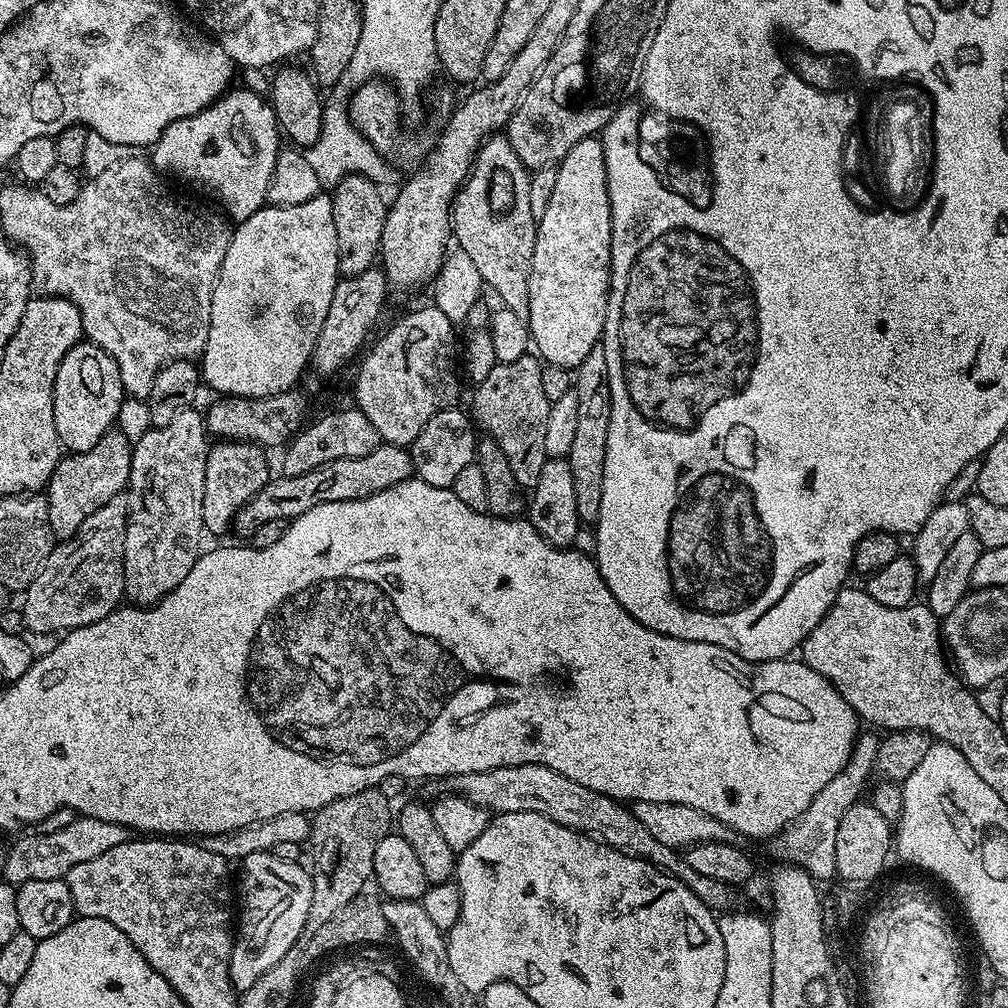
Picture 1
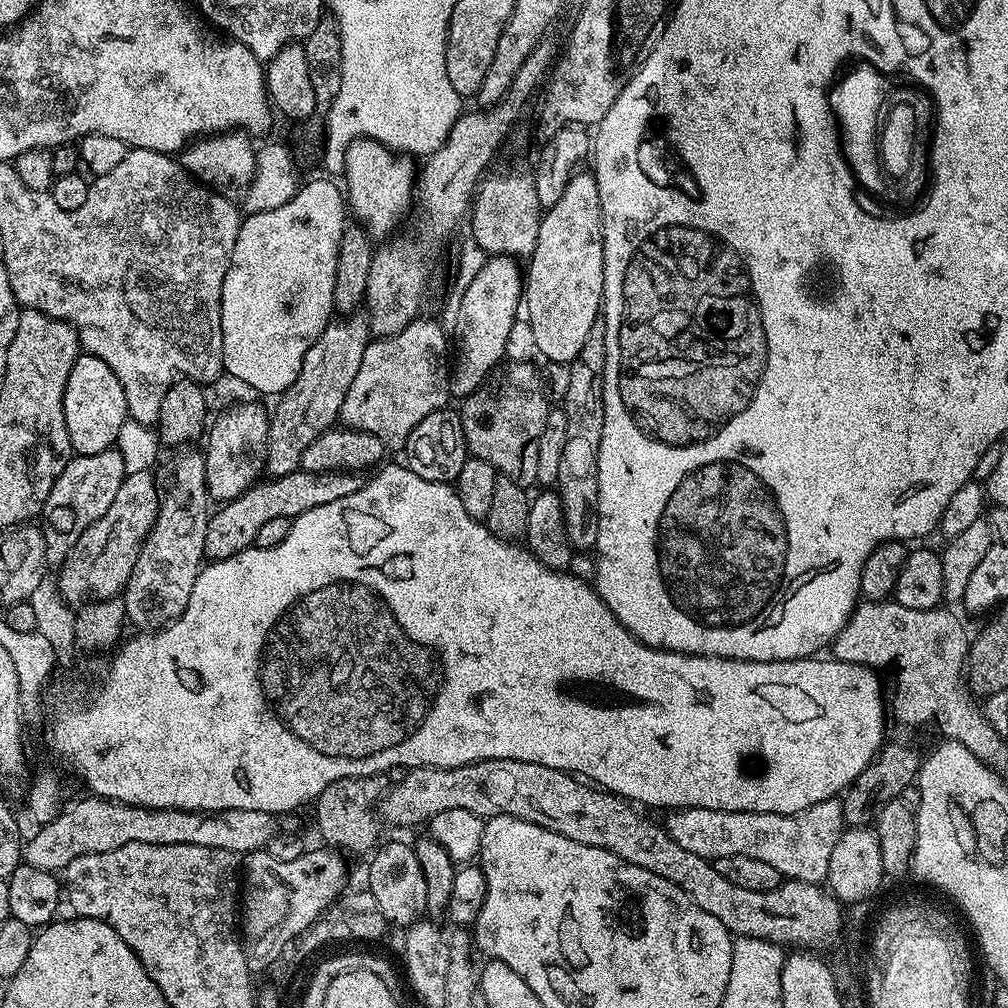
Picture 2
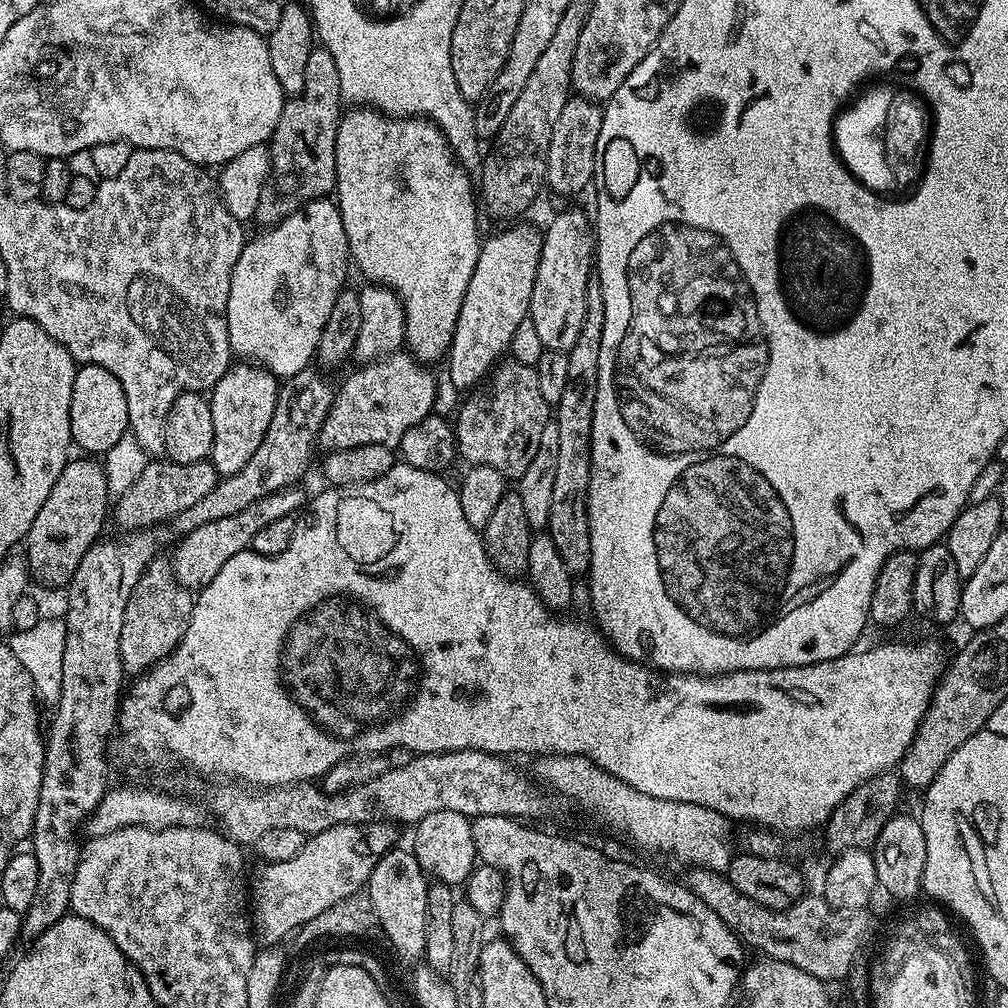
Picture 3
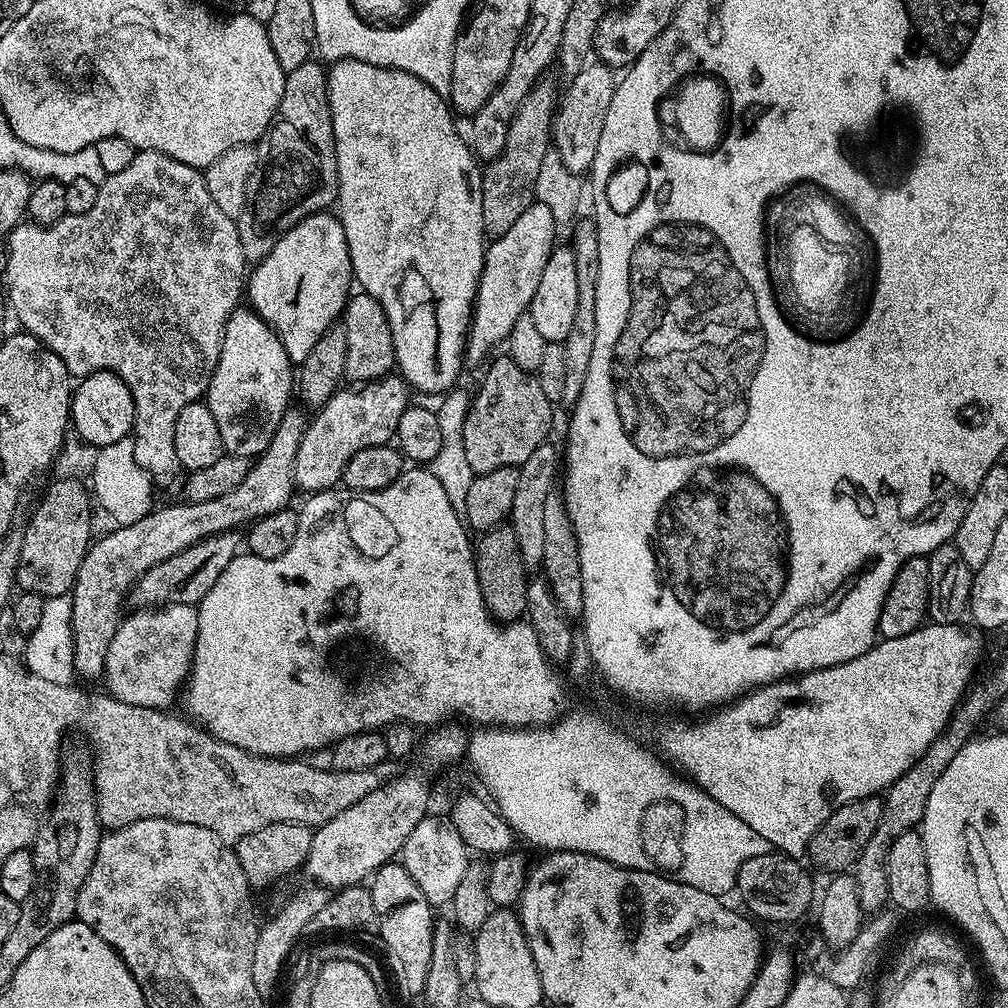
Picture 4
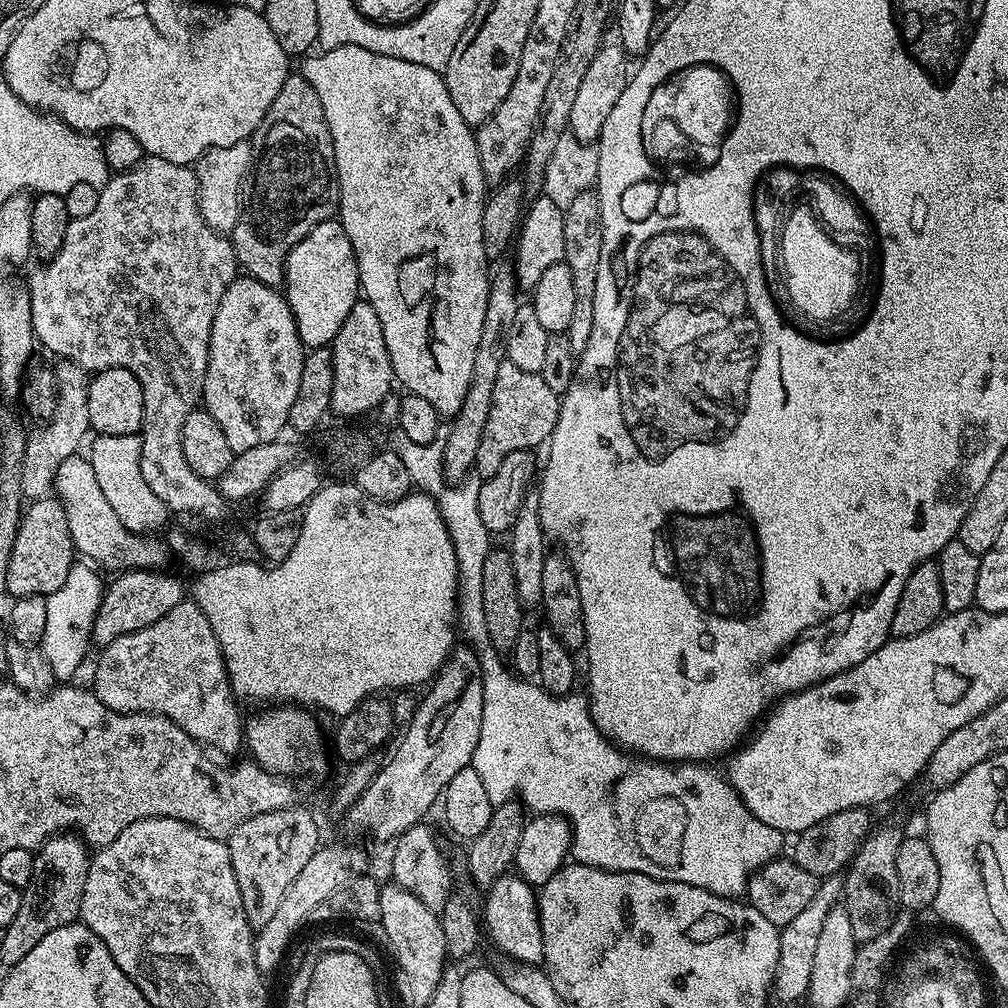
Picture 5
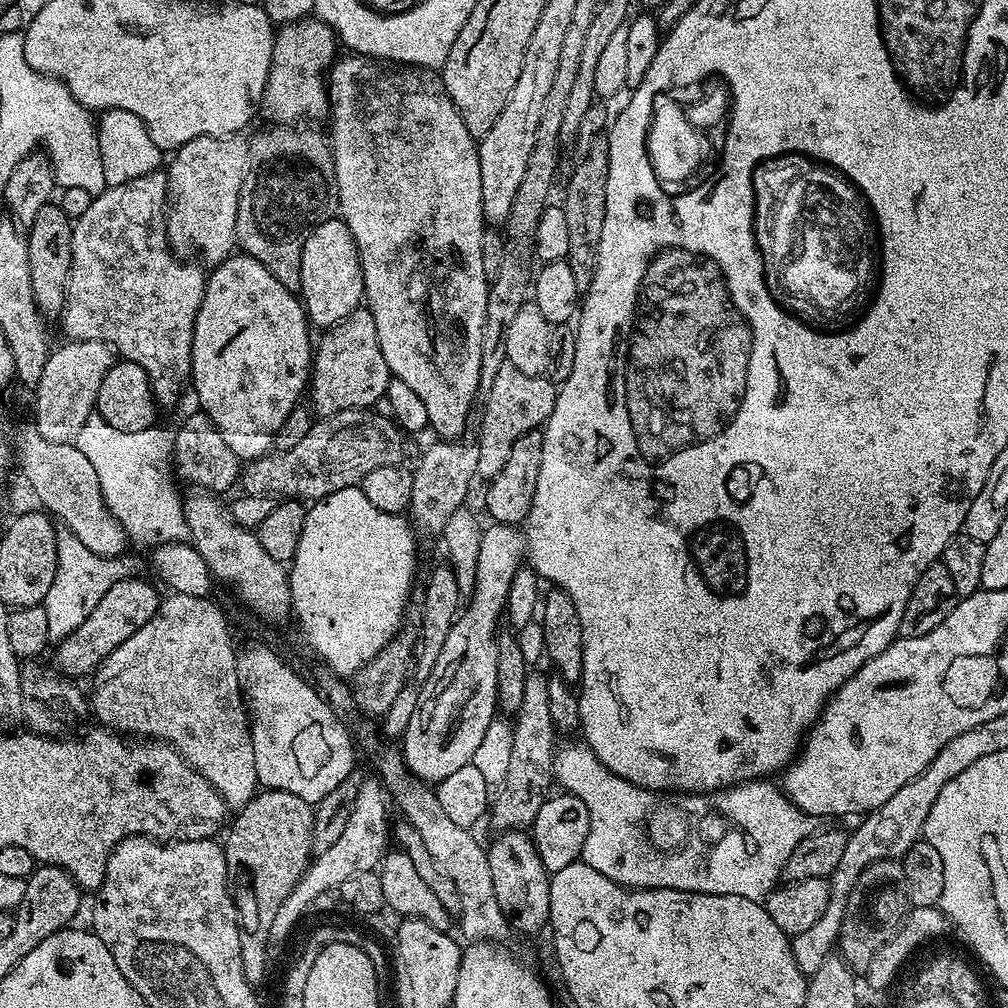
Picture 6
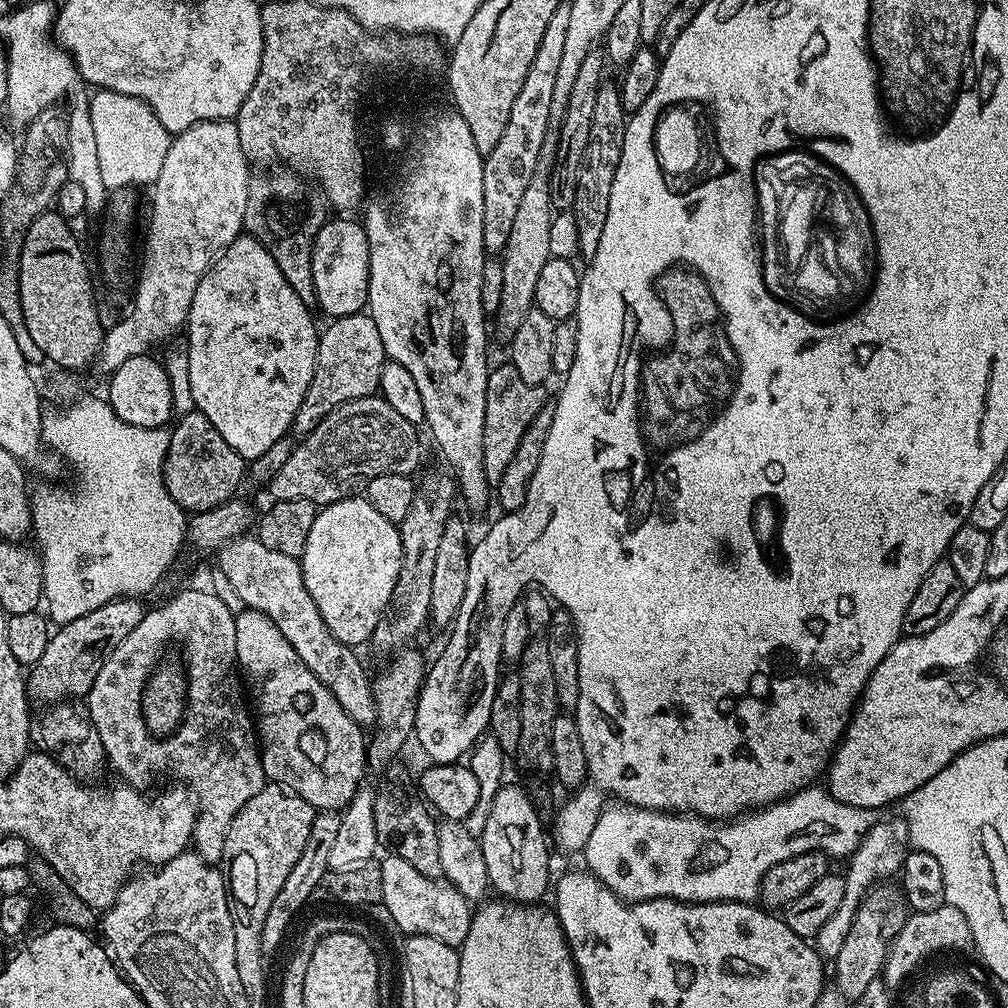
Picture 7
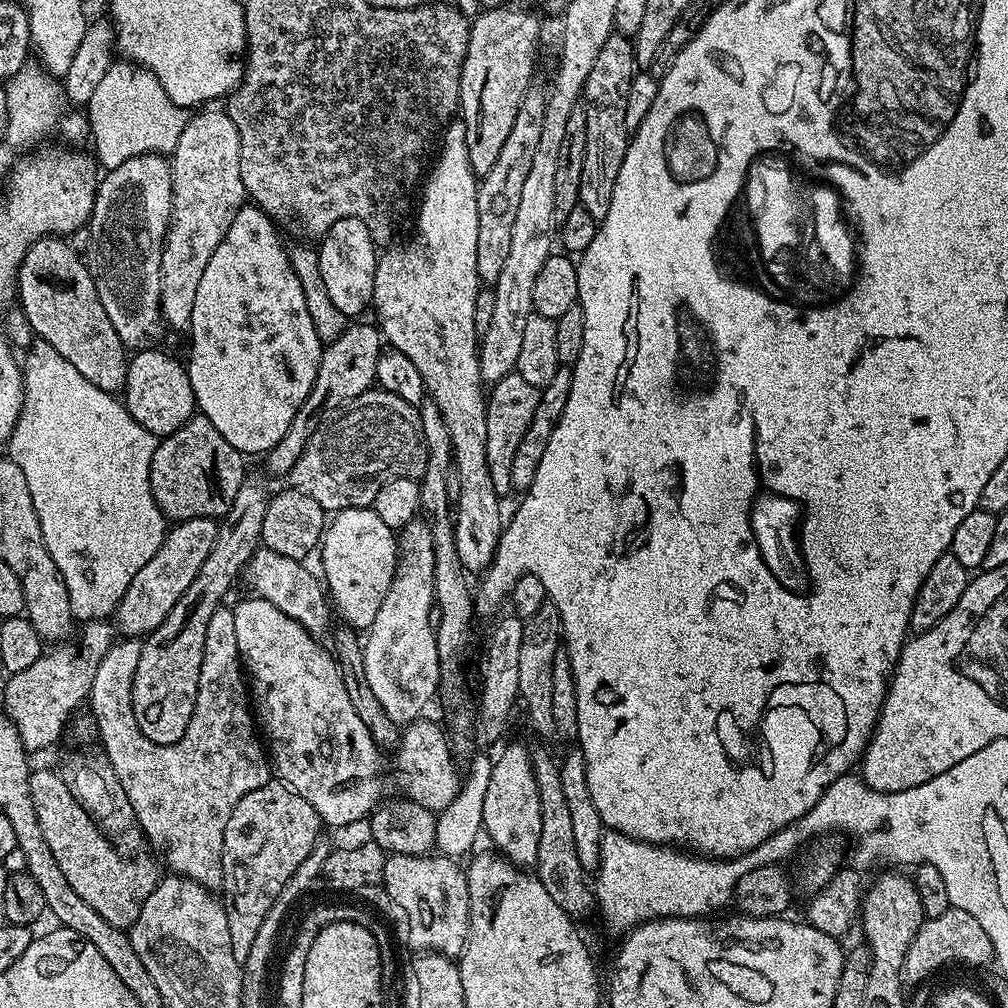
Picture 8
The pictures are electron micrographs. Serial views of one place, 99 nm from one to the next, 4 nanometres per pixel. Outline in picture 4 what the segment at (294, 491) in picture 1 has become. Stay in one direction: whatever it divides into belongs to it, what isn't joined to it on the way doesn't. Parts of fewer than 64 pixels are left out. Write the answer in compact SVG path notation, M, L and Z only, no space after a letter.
M239 531L223 532L217 536L206 538L178 554L174 558L166 558L158 562L158 566L150 566L146 574L136 580L130 593L131 603L136 603L137 609L149 606L163 606L165 604L199 605L206 594L210 594L210 586L218 582L218 574L230 566L230 562L238 555L242 548L242 536Z

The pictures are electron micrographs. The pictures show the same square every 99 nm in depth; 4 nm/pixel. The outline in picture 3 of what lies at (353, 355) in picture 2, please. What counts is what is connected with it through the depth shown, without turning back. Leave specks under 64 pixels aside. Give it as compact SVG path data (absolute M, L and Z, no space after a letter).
M309 366L298 374L287 377L279 385L274 418L270 418L266 438L262 438L262 443L258 445L258 450L254 450L250 462L246 462L246 466L242 466L238 474L217 479L214 490L210 490L206 498L201 498L199 502L194 502L194 506L178 513L174 517L177 533L198 530L198 526L206 526L206 522L238 514L238 510L246 510L246 506L258 502L258 498L266 498L266 494L274 494L278 490L301 483L300 479L308 472L312 447L317 447L322 422L326 422L326 414L334 395L333 385L328 385L319 374L321 375L315 367Z

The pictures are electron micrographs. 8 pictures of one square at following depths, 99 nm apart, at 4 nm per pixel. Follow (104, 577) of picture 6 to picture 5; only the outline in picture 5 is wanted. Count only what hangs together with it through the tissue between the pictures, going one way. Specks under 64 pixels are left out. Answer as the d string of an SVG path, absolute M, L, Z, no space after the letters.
M73 563L70 574L66 574L66 582L46 598L46 634L42 634L38 647L46 662L50 662L50 670L54 670L57 681L71 681L68 679L79 670L84 655L90 649L94 618L106 587L99 574L91 563Z

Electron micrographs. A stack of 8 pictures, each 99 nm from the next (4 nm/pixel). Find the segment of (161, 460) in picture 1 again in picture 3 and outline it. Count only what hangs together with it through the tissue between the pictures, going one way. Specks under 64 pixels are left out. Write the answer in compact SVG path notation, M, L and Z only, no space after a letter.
M157 558L149 562L126 602L126 618L122 618L120 657L125 673L143 674L176 649L186 634L193 603L193 593L176 580L171 559Z

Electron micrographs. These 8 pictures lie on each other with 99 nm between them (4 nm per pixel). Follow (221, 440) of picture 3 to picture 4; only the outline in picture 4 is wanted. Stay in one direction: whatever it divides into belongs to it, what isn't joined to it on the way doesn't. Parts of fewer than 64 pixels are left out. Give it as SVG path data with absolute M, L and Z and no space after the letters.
M237 307L228 316L218 366L210 378L206 393L206 403L210 414L214 414L214 422L218 422L218 434L222 434L225 453L249 458L259 456L266 450L266 446L270 446L270 438L274 438L274 430L278 430L278 422L282 422L282 414L293 400L294 365L282 342L276 337L275 330L258 313L253 312L251 307Z

